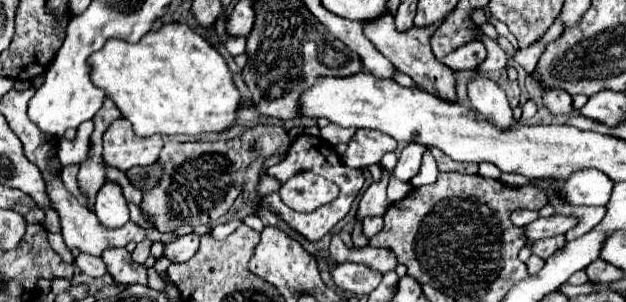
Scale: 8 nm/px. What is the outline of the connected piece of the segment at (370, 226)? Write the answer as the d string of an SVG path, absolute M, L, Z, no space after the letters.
M366 217L362 221L362 225L364 225L364 235L366 237L374 237L382 229L384 221L382 221L382 217Z

